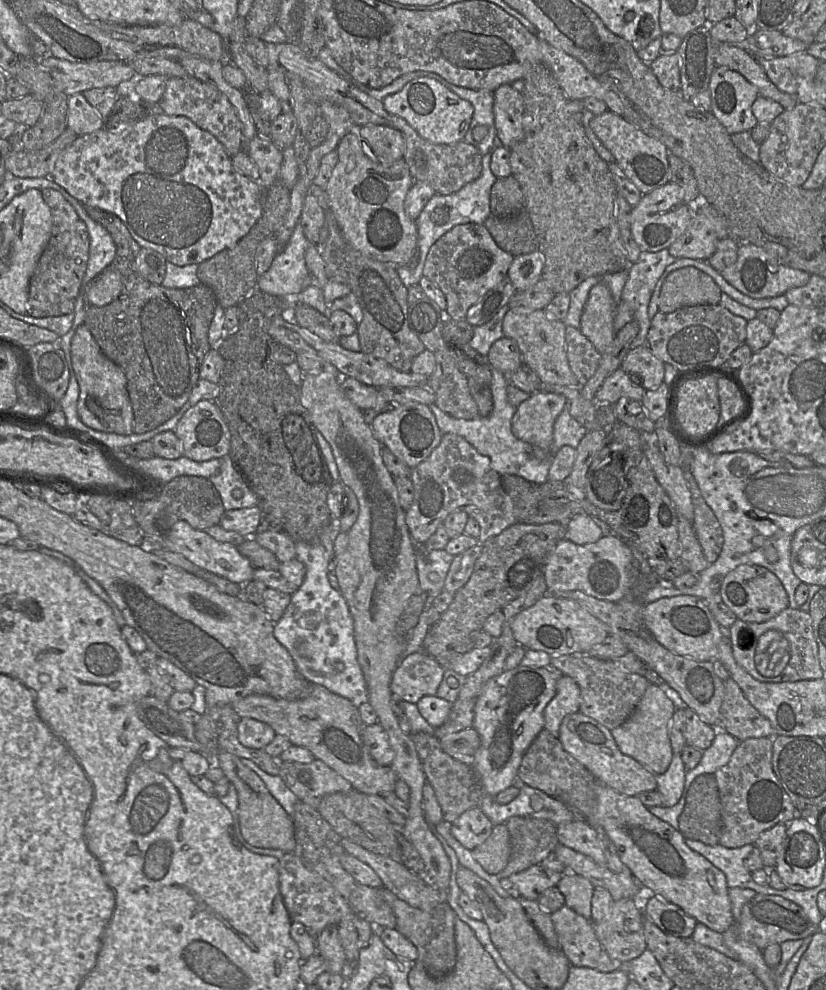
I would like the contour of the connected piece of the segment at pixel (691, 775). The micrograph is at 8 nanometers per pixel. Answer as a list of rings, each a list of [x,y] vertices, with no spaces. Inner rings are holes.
[[[718,730],[711,746],[703,751],[699,764],[695,768],[687,770],[684,792],[687,793],[691,783],[697,776],[714,774],[717,769],[726,765],[739,743],[740,741],[734,736],[724,730]]]

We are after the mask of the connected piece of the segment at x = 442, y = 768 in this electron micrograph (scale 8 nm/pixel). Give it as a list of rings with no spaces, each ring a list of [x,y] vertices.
[[[411,733],[427,781],[433,787],[441,806],[443,819],[452,824],[468,809],[479,806],[483,798],[483,788],[472,766],[466,765],[447,754],[434,734]]]

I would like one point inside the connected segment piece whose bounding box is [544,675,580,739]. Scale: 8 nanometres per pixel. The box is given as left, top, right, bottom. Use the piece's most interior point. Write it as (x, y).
(566, 701)

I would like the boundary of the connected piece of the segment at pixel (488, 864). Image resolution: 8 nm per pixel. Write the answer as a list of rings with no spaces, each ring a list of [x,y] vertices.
[[[505,824],[494,825],[492,833],[472,850],[472,856],[490,875],[498,875],[507,866],[511,855],[510,835]]]

